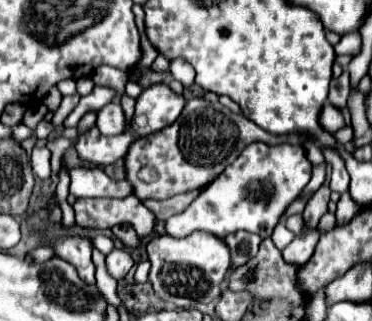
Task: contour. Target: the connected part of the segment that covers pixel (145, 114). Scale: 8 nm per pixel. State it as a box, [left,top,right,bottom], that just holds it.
[131,84,185,136]

